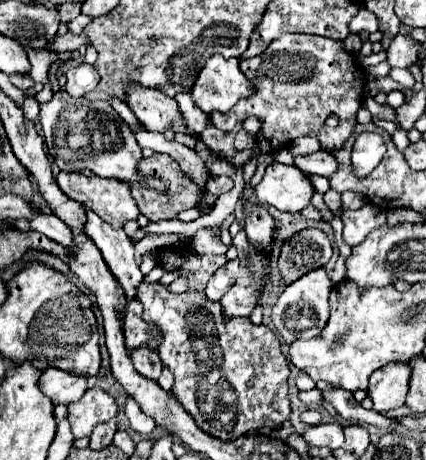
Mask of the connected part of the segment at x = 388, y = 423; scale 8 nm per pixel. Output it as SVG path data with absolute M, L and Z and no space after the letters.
M318 381L316 387L322 391L324 399L344 417L344 419L350 419L354 423L368 423L368 425L374 425L374 427L380 427L380 429L386 429L386 427L392 427L398 423L398 419L390 419L386 415L378 415L376 411L368 411L364 409L362 405L358 405L354 401L354 395L348 393L348 391L342 391L342 387L336 387L332 383L326 383L326 381Z

